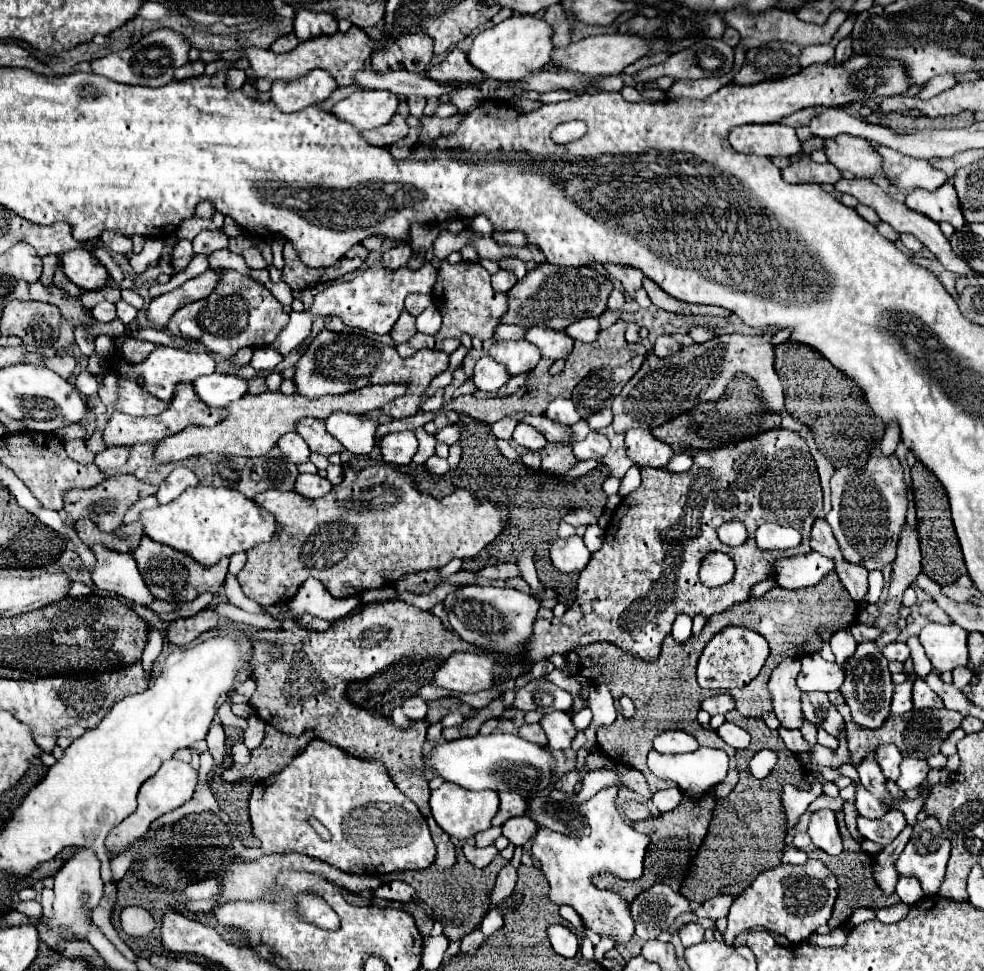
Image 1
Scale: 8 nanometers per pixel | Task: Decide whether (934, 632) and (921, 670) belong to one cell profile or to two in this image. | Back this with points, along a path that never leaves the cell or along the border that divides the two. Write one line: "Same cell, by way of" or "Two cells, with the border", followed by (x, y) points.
Two cells, with the border (918, 636), (919, 641), (921, 642), (921, 645), (923, 645), (925, 653), (927, 654), (927, 657), (929, 658), (931, 665), (933, 666), (933, 671)

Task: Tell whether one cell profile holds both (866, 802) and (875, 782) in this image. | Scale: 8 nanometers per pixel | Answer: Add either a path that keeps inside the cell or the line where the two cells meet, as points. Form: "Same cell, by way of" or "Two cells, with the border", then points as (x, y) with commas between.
Two cells, with the border (859, 783), (863, 784), (865, 789), (868, 789), (875, 797), (878, 797), (885, 805), (888, 805), (889, 809)

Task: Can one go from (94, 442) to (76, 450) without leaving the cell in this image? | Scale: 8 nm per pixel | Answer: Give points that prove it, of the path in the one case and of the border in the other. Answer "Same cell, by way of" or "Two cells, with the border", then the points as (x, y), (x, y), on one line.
Two cells, with the border (84, 440), (86, 448), (89, 451), (93, 451), (96, 454)

